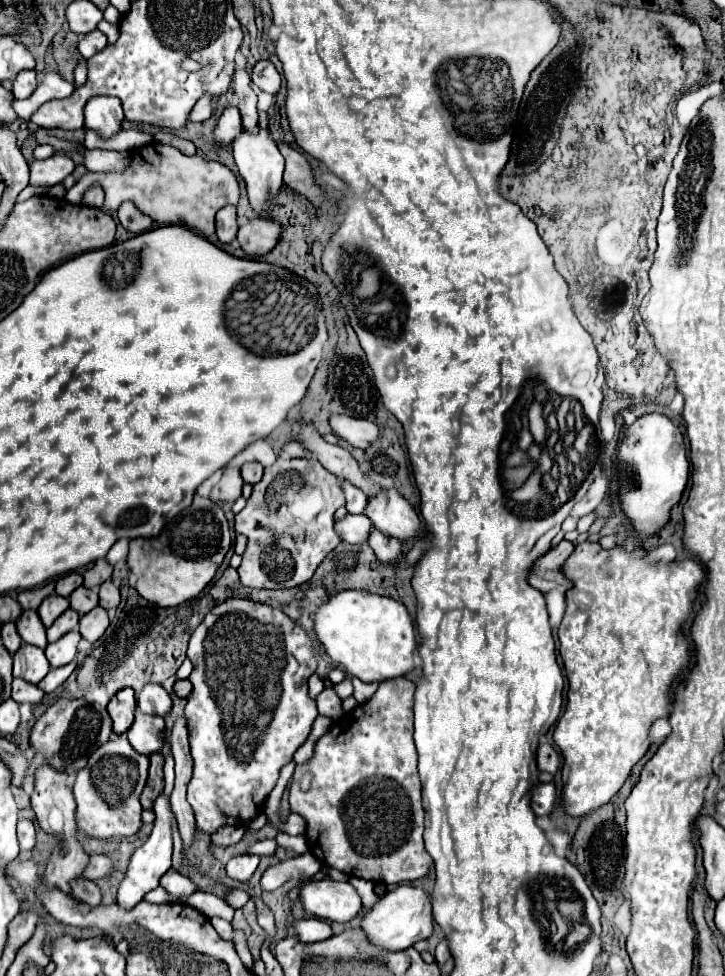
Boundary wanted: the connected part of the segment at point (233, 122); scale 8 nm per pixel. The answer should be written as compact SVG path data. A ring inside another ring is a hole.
M228 107L224 109L216 129L214 129L214 135L216 135L216 141L220 145L228 145L236 139L236 135L242 133L242 121L240 121L240 113L236 107Z

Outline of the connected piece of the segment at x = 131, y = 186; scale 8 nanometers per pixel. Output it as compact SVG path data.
M152 141L140 149L130 151L130 165L120 173L86 173L66 193L70 203L80 203L84 191L92 183L100 183L106 199L104 211L116 211L124 201L132 201L142 213L152 217L160 225L184 225L198 235L214 237L214 215L226 205L238 205L238 181L234 173L218 163L200 155L184 155L172 145Z

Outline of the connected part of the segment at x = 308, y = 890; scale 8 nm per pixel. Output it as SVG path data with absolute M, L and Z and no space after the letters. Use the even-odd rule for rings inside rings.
M330 877L306 881L298 889L298 897L310 915L336 923L354 919L362 909L356 889L348 881L334 881Z

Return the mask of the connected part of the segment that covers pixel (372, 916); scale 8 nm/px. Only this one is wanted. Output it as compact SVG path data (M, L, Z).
M400 885L392 893L386 893L372 909L364 911L360 927L372 945L386 951L404 951L412 947L416 941L428 939L432 935L434 921L432 921L430 893L426 893L422 887Z

